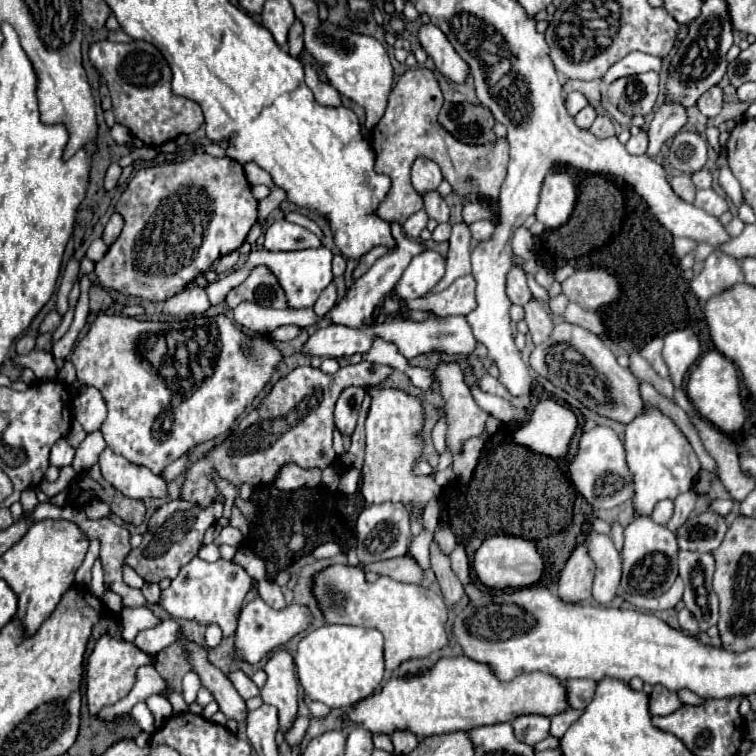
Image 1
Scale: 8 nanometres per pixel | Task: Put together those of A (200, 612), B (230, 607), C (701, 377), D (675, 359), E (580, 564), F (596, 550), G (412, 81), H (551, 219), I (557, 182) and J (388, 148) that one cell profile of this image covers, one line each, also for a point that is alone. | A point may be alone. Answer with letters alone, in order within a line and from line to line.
A B
C
D
E
F
G J
H I

